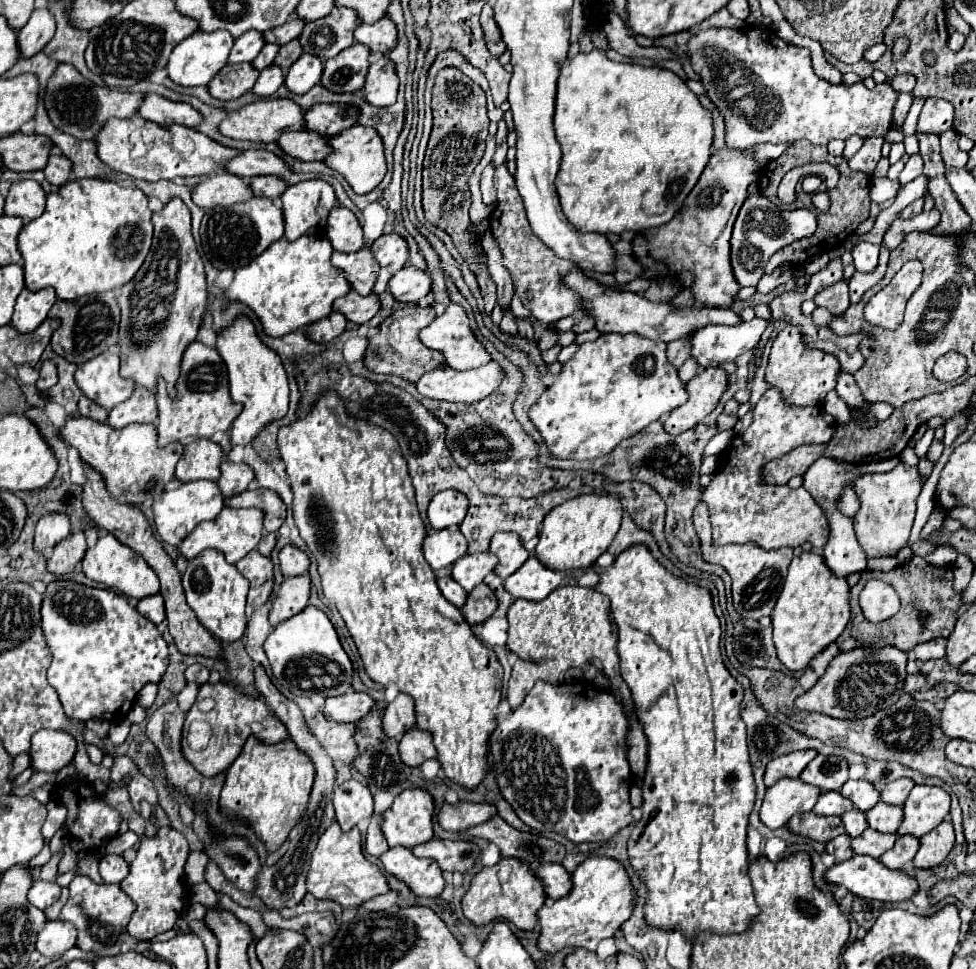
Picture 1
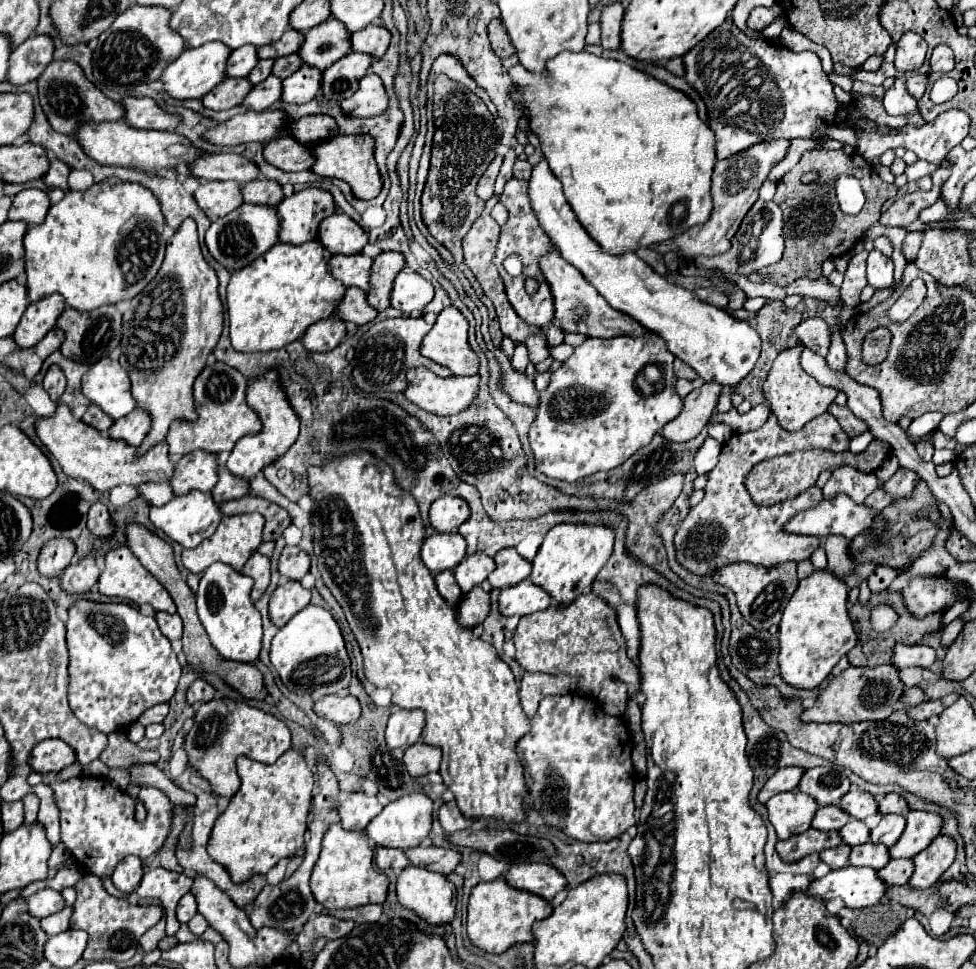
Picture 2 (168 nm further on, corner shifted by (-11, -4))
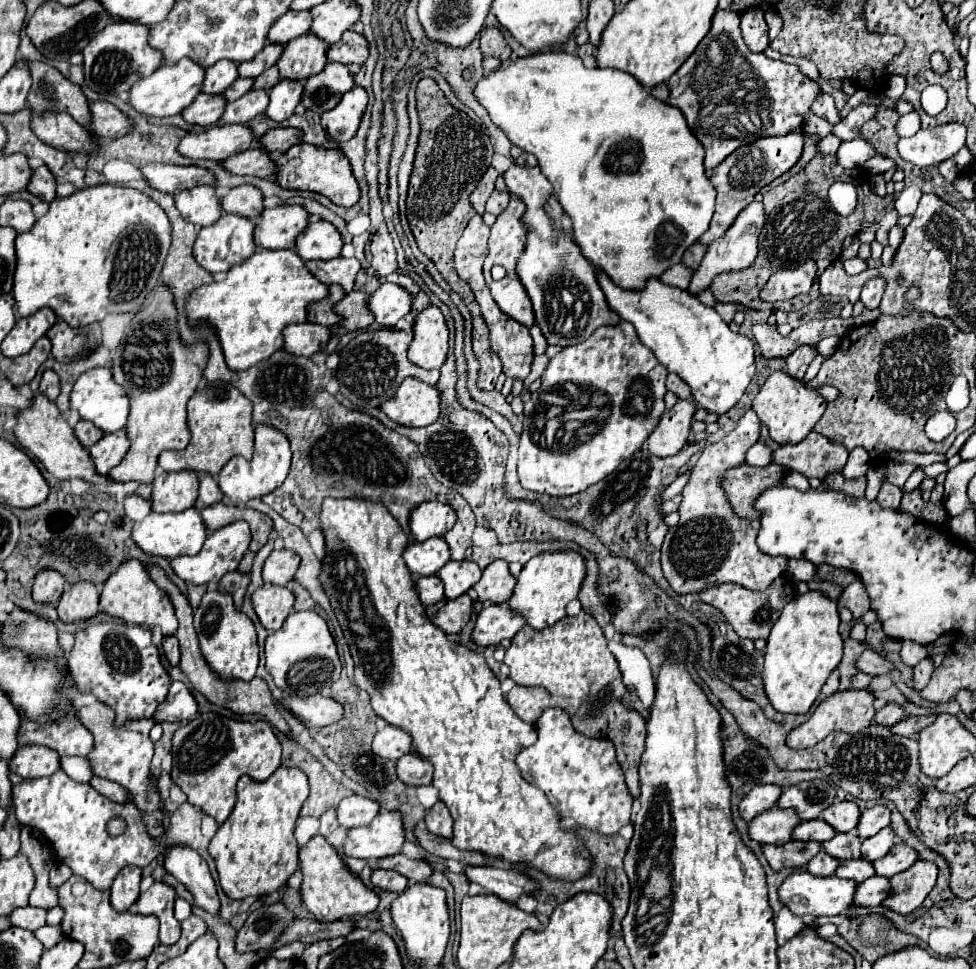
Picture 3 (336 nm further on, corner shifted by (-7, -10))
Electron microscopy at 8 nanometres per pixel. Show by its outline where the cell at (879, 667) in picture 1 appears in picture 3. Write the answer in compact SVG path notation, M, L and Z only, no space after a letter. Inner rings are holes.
M845 689L845 691L837 691L831 697L823 699L817 709L813 711L813 715L799 727L795 727L789 735L787 735L787 745L793 749L805 749L805 747L813 747L817 741L825 739L831 731L843 731L843 733L861 733L865 731L873 717L875 717L875 695L869 689Z

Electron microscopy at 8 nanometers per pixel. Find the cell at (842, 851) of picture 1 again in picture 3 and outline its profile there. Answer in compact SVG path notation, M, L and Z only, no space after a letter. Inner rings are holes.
M825 851L817 853L809 863L807 863L807 871L813 875L835 875L835 869L839 867L839 859L833 859L831 855L827 855Z

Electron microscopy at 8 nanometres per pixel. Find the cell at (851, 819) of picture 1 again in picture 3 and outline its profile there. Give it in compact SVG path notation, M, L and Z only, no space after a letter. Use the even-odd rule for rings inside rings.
M855 831L837 833L829 843L823 843L823 851L833 855L835 859L857 859L861 857L861 839Z

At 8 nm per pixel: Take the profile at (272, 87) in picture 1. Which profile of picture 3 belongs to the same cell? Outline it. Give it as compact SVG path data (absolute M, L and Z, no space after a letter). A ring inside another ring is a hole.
M251 89L241 99L227 103L223 113L225 123L249 123L253 117L265 113L269 105L269 93L265 89Z

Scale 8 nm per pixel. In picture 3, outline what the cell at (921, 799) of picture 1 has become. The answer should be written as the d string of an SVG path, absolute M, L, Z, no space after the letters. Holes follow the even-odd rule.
M899 841L897 845L893 845L893 851L889 851L889 855L885 855L885 859L877 859L877 863L873 863L873 865L875 865L877 875L893 877L895 873L909 869L917 859L919 859L917 851L913 847L909 847L905 841Z

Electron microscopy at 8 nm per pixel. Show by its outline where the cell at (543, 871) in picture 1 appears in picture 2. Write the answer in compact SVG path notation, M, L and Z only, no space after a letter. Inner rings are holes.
M529 863L529 865L513 865L503 879L521 891L539 895L543 899L553 899L559 891L565 889L567 881L561 877L557 869L549 863Z

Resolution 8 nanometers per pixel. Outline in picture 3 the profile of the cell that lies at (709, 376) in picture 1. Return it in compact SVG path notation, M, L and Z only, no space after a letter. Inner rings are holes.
M681 399L677 405L667 409L661 415L661 423L647 439L649 453L657 457L669 457L679 453L689 441L695 411L697 405L689 399Z

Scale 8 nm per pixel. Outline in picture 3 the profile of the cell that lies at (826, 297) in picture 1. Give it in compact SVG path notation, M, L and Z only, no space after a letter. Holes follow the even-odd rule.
M700 243L690 246L684 253L681 263L695 271L707 251L707 247Z

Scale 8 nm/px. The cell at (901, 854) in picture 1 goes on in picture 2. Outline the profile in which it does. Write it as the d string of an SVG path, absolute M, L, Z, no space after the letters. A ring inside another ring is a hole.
M893 859L883 869L877 871L881 881L885 881L887 887L905 885L913 873L913 861L911 859Z

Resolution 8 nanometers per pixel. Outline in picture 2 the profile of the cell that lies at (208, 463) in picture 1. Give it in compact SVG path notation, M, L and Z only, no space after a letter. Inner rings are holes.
M193 451L175 463L171 477L173 495L185 495L189 491L211 491L217 483L217 457L213 453Z

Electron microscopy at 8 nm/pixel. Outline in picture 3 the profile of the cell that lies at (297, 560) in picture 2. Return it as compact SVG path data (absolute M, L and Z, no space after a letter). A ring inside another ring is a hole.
M281 549L281 551L273 551L265 565L263 565L263 579L265 583L271 583L271 585L287 585L297 569L299 569L299 563L301 563L301 557L293 551L287 551L287 549Z

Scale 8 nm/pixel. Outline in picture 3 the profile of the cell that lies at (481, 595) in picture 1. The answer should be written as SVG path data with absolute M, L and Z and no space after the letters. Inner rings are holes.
M461 595L455 601L441 601L433 609L435 615L431 621L447 635L457 635L473 615L473 599L469 595Z

